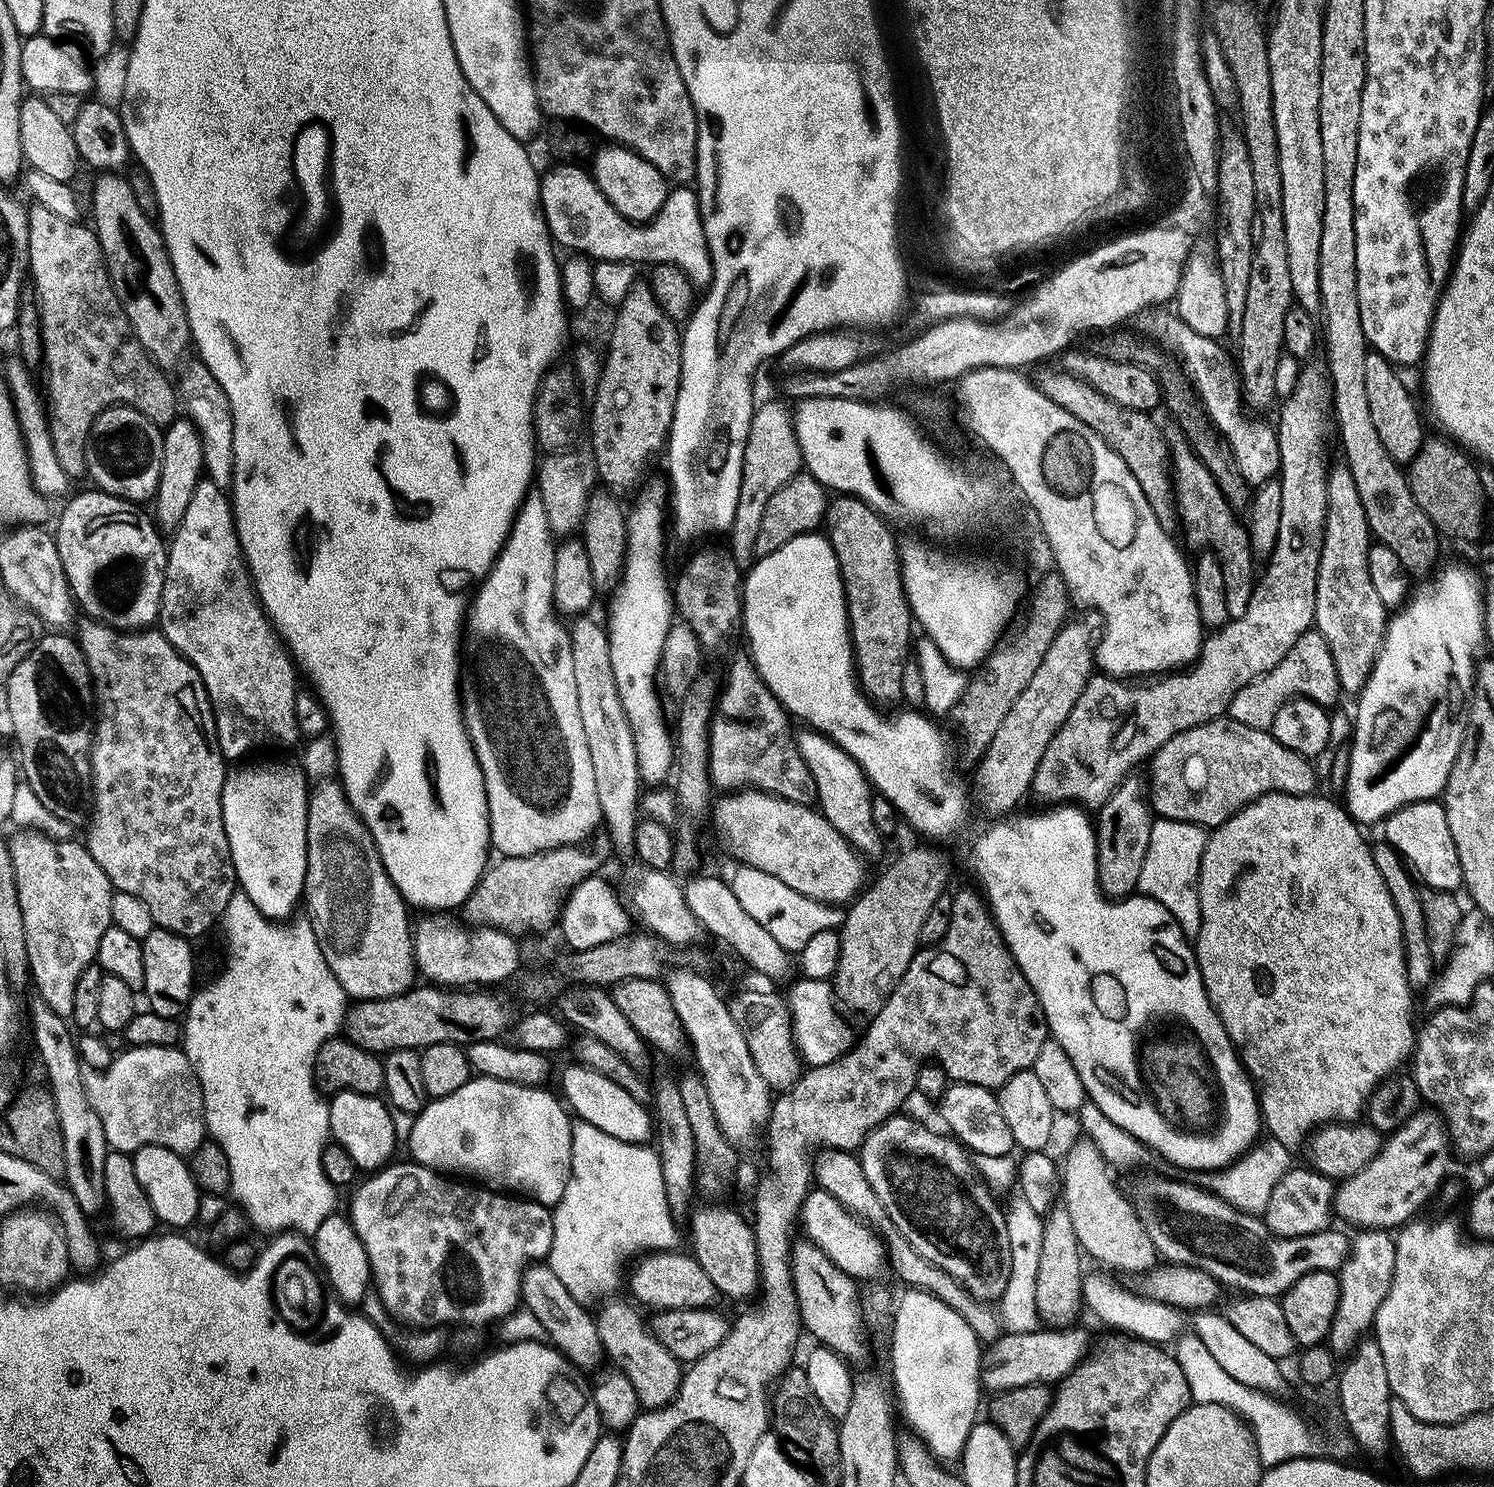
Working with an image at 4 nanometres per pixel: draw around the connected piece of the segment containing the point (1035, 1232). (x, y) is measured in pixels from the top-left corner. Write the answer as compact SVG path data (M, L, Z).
M1016 1198L1012 1205L1007 1205L1004 1221L1010 1238L1010 1282L1006 1282L1006 1290L998 1301L1000 1323L1008 1332L1034 1332L1042 1324L1036 1309L1036 1283L1038 1262L1042 1259L1044 1220L1034 1214L1030 1202Z

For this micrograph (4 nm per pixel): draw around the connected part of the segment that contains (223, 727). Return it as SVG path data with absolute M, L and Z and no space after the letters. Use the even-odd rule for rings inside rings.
M206 478L200 479L198 486L194 490L194 498L190 498L190 506L186 509L186 514L182 522L171 533L168 549L168 565L164 575L164 585L162 586L162 602L160 603L160 619L158 621L159 631L164 633L164 637L178 650L185 658L192 663L202 674L202 682L206 686L208 701L212 704L212 713L216 723L216 737L220 743L220 752L225 761L232 762L239 756L244 756L247 752L252 752L255 748L288 748L295 740L301 739L300 725L294 718L294 702L298 685L296 685L296 676L298 680L298 669L284 643L280 639L280 633L272 627L272 622L265 614L264 608L260 604L260 598L256 595L256 585L252 582L252 575L248 573L248 564L244 561L244 551L240 545L240 539L236 533L236 518L232 514L232 502L229 493L225 489L219 488L214 482ZM232 680L236 683L236 688L240 691L240 696L232 692Z

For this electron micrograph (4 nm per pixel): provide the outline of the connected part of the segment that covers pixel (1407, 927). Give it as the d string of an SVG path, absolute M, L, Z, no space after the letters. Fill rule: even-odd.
M1379 843L1371 845L1372 857L1374 858L1374 866L1378 866L1378 874L1382 874L1382 882L1386 882L1386 890L1398 910L1398 918L1402 926L1402 938L1404 939L1404 961L1406 962L1408 985L1413 990L1420 990L1420 988L1424 990L1434 980L1432 967L1437 967L1438 961L1430 954L1430 942L1426 939L1426 914L1422 914L1420 892L1418 887L1416 888L1417 881L1414 879L1404 857L1391 844Z

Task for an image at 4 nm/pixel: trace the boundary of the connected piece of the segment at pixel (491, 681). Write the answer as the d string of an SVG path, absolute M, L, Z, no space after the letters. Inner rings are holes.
M539 494L524 497L523 504L512 524L512 532L504 543L504 549L488 571L482 583L475 589L466 613L466 664L472 667L472 676L476 680L465 679L462 684L462 707L464 725L472 740L472 749L478 758L482 778L486 786L488 803L488 835L493 849L497 848L500 856L529 856L535 852L544 852L547 848L561 848L567 844L583 845L601 827L602 817L598 806L598 789L594 787L594 765L590 763L590 746L586 746L586 734L582 731L582 717L578 710L578 689L574 683L574 654L572 638L567 627L564 628L561 617L552 606L554 594L554 558L557 541L550 522L546 518L546 506Z

